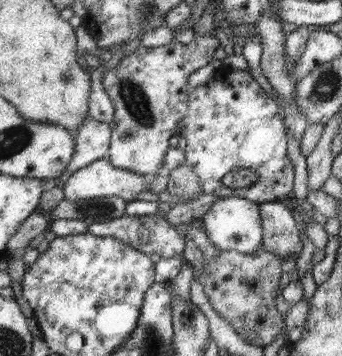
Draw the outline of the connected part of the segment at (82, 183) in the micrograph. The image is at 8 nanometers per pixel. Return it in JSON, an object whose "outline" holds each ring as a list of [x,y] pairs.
{"outline":[[[103,158],[73,172],[63,185],[67,201],[95,197],[119,197],[125,202],[137,200],[137,196],[150,190],[145,175],[117,168],[108,158]]]}

